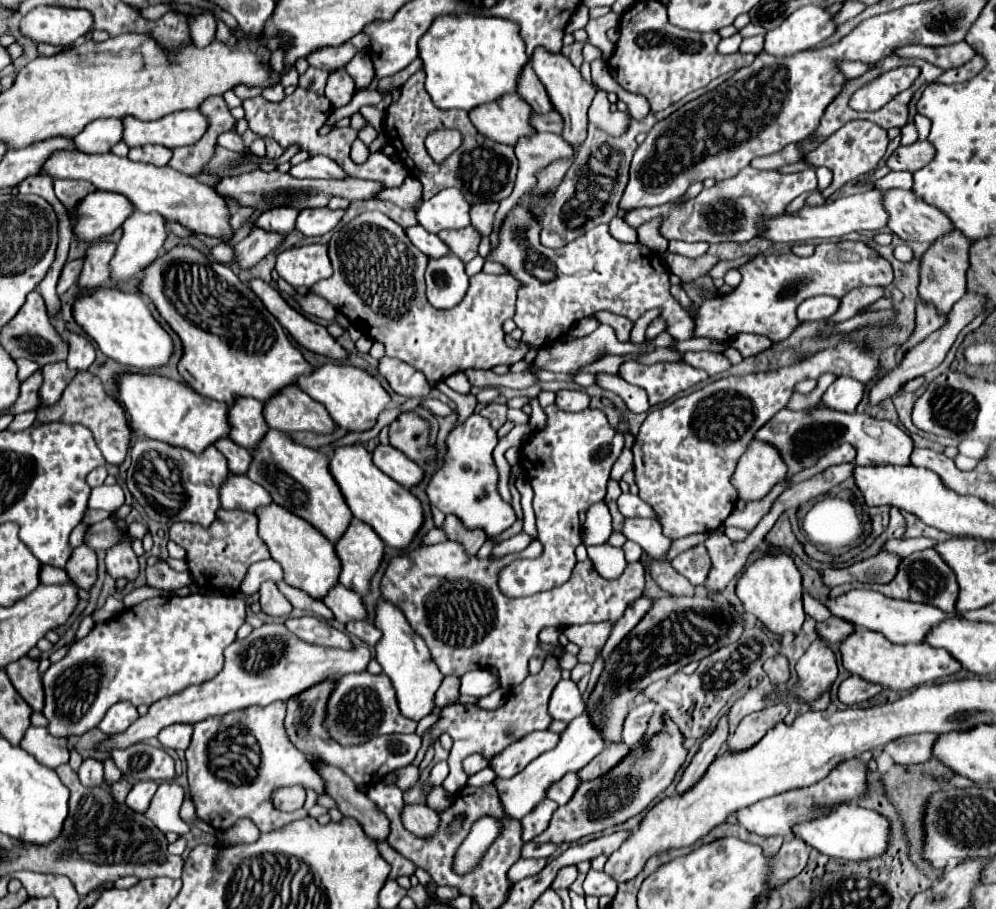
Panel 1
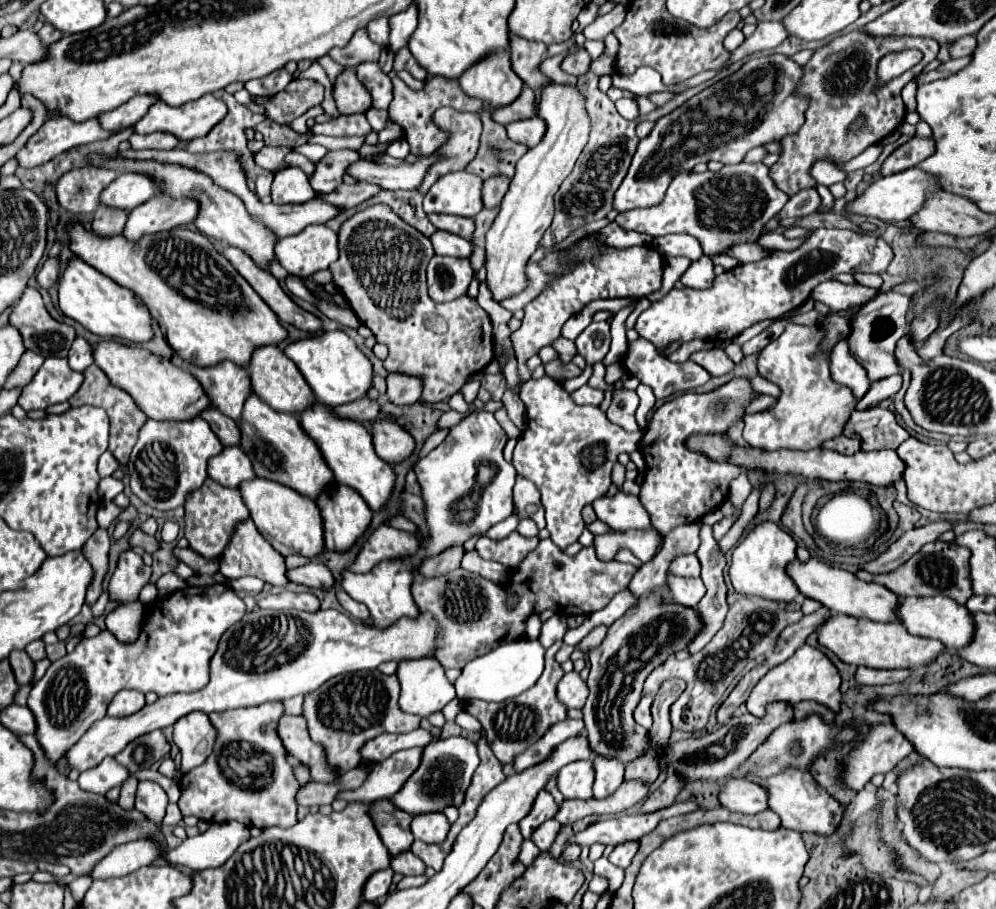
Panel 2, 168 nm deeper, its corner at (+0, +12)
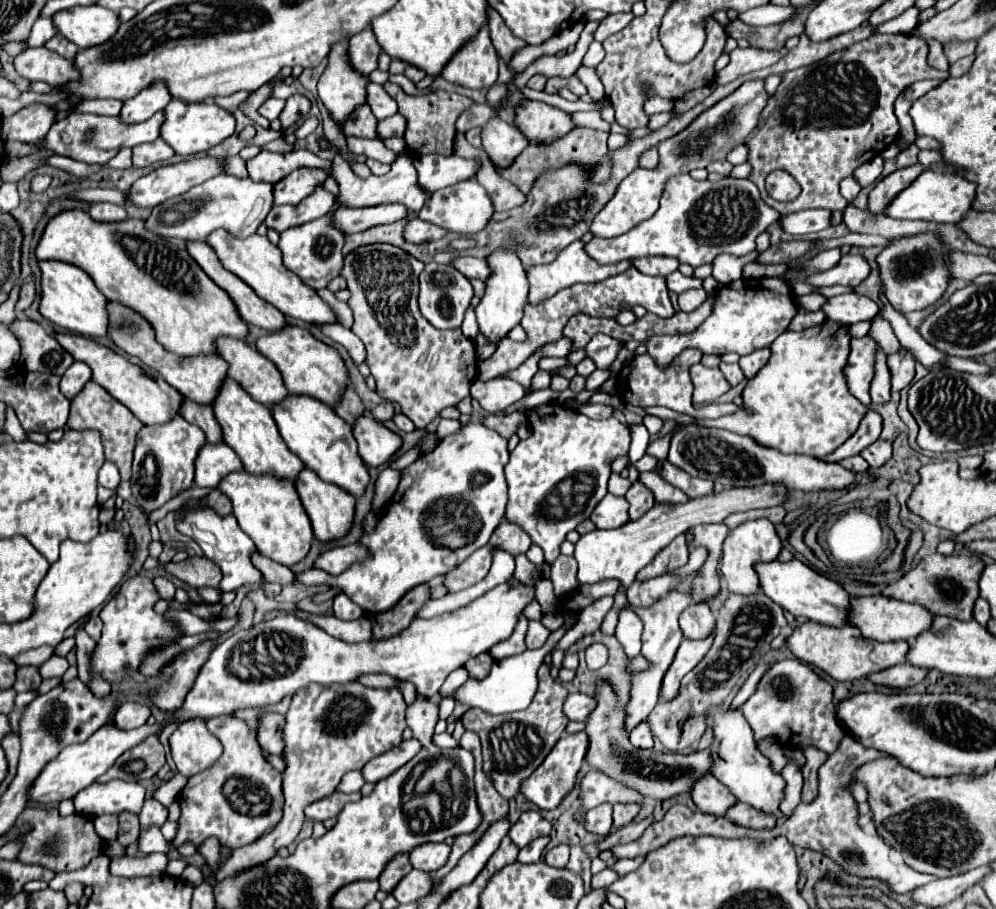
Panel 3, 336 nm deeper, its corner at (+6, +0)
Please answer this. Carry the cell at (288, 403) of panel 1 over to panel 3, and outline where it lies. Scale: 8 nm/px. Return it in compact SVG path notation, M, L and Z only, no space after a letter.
M220 338L216 340L216 352L220 358L228 362L228 376L232 376L256 402L260 404L276 404L282 402L288 396L286 386L282 384L280 372L274 368L274 364L262 356L254 346L246 344L244 340L232 340L232 338Z

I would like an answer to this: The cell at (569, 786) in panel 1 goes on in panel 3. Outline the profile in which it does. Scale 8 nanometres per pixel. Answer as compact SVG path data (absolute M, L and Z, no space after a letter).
M590 770L582 784L580 784L580 796L582 796L582 806L586 810L596 808L600 804L644 804L644 796L640 792L636 792L634 788L628 788L616 780L612 780L610 776L606 776L600 770Z

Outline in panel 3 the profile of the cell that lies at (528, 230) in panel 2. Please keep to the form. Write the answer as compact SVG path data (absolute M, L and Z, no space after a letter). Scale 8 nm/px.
M510 248L494 252L488 258L488 264L492 266L492 274L486 280L486 294L474 312L478 318L480 334L486 336L488 344L498 344L522 320L522 308L524 308L524 302L528 300L528 278L526 278L522 262Z

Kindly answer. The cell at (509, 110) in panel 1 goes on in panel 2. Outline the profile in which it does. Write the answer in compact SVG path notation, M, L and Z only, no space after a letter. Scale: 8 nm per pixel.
M496 52L466 70L460 86L468 96L488 102L490 108L500 108L518 98L524 82L510 68L510 54Z

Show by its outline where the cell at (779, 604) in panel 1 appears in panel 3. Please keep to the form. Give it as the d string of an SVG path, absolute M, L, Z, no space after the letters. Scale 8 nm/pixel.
M766 518L748 520L748 522L742 522L740 526L736 526L734 530L730 530L730 534L726 536L726 540L722 544L722 564L720 564L728 590L736 592L736 594L744 594L744 596L756 594L760 590L760 586L758 586L758 574L754 572L752 566L756 562L776 560L780 550L782 550L782 542L774 530L774 524Z

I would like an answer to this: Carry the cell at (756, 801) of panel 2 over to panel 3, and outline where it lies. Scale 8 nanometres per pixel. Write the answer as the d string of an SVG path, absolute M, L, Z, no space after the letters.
M706 774L696 780L690 790L690 796L700 812L714 816L726 816L726 810L736 802L728 788L724 788L724 784L720 784L712 774Z

